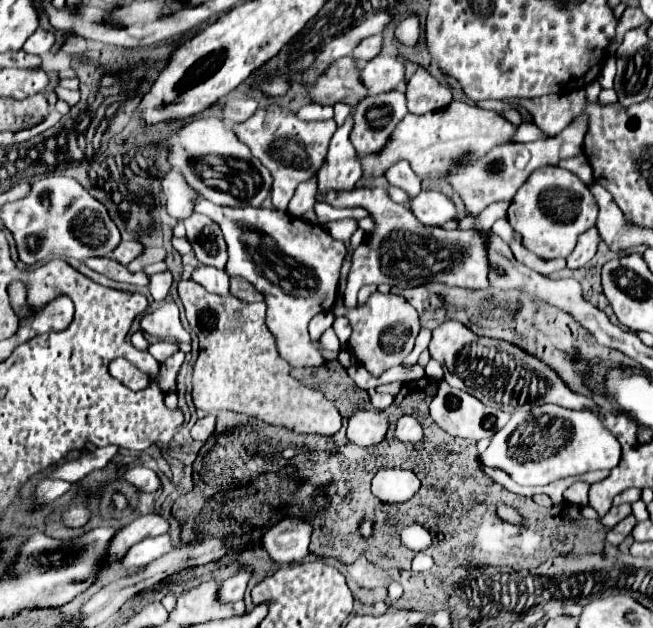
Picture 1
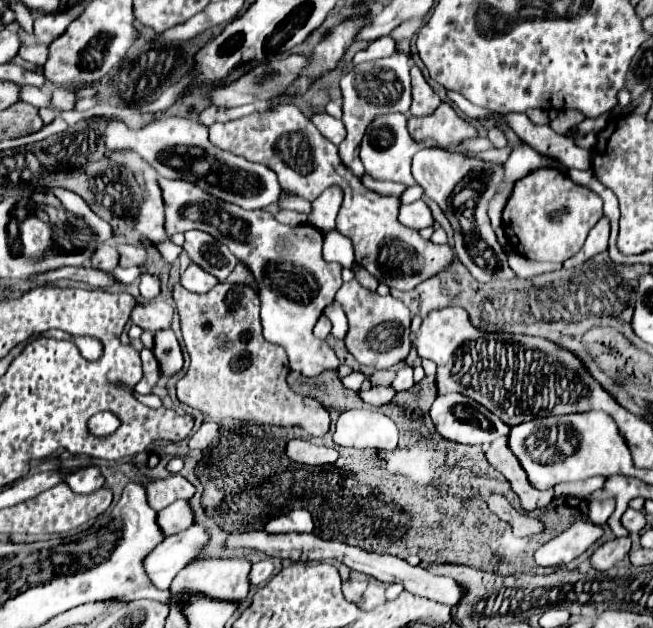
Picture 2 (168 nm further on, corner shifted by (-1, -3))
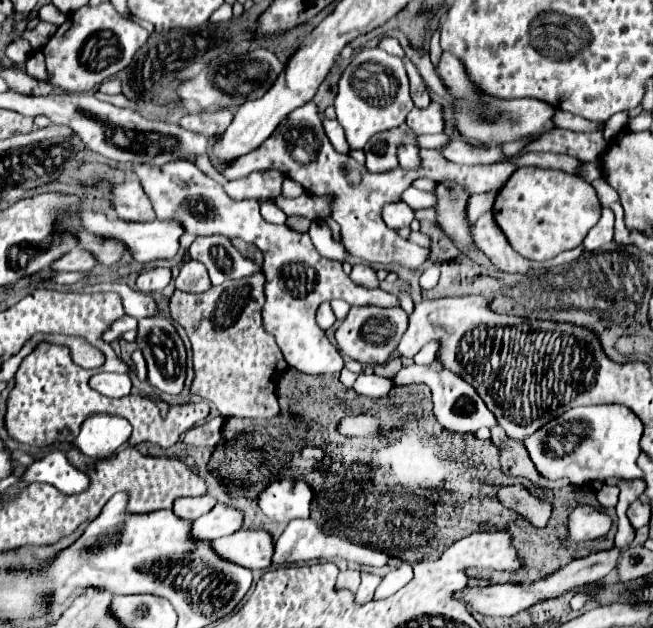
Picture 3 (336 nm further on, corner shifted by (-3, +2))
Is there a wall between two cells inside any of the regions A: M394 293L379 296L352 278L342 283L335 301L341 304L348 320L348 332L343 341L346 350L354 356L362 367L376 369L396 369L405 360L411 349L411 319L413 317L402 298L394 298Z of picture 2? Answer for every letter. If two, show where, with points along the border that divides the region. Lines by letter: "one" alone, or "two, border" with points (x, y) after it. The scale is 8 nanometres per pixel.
A: one

